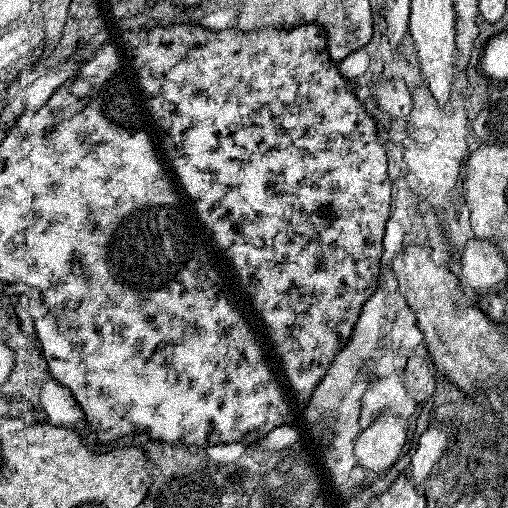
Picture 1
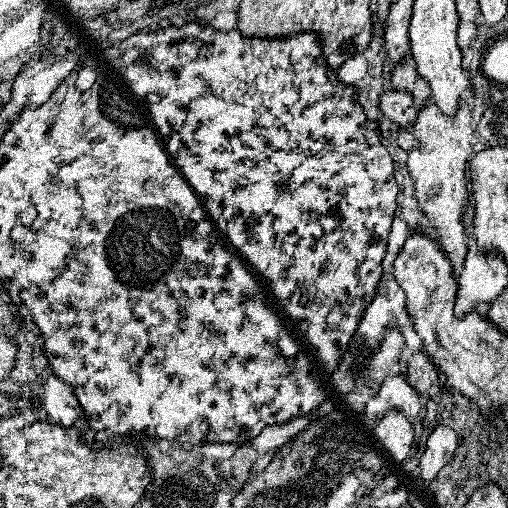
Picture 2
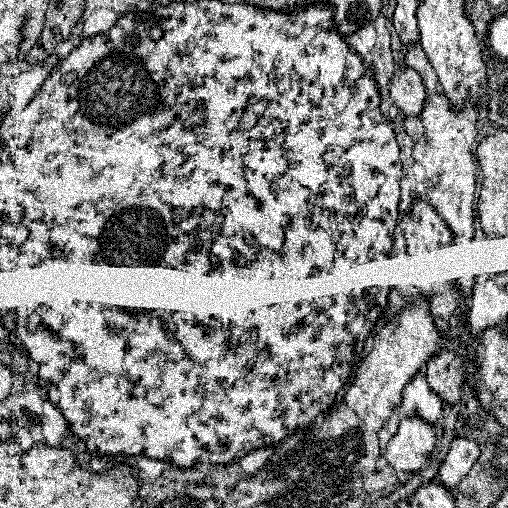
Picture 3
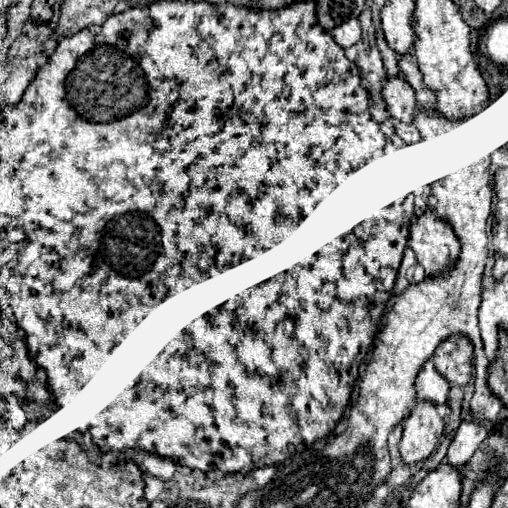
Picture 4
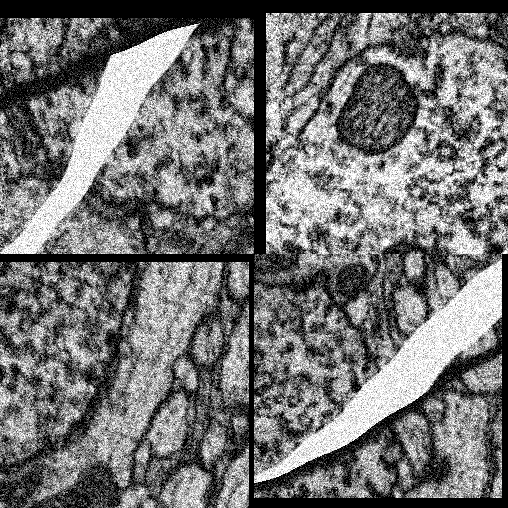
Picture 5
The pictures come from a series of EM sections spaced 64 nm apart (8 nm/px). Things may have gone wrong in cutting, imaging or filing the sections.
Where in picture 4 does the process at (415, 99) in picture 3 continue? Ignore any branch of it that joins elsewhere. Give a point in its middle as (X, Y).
(399, 94)

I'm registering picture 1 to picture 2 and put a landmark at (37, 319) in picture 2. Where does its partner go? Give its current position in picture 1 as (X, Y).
(35, 324)

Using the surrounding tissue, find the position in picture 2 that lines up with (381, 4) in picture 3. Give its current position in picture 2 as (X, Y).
(373, 34)

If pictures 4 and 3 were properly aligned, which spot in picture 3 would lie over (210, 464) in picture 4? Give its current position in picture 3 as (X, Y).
(199, 458)

